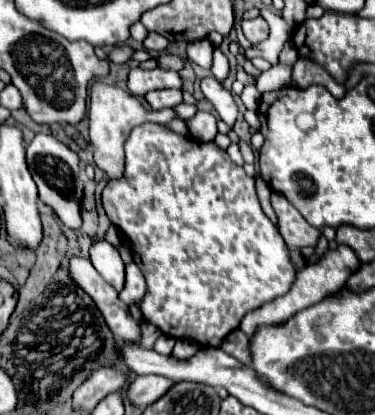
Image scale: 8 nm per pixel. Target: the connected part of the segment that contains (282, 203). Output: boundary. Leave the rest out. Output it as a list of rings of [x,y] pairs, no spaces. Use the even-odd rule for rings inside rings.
[[[273,192],[271,194],[271,204],[273,204],[273,210],[279,218],[279,232],[281,232],[281,236],[285,238],[285,242],[289,246],[293,262],[303,264],[303,256],[301,256],[299,250],[303,246],[317,246],[321,230],[309,226],[305,222],[305,218],[301,216],[301,212],[295,210],[283,194]]]

